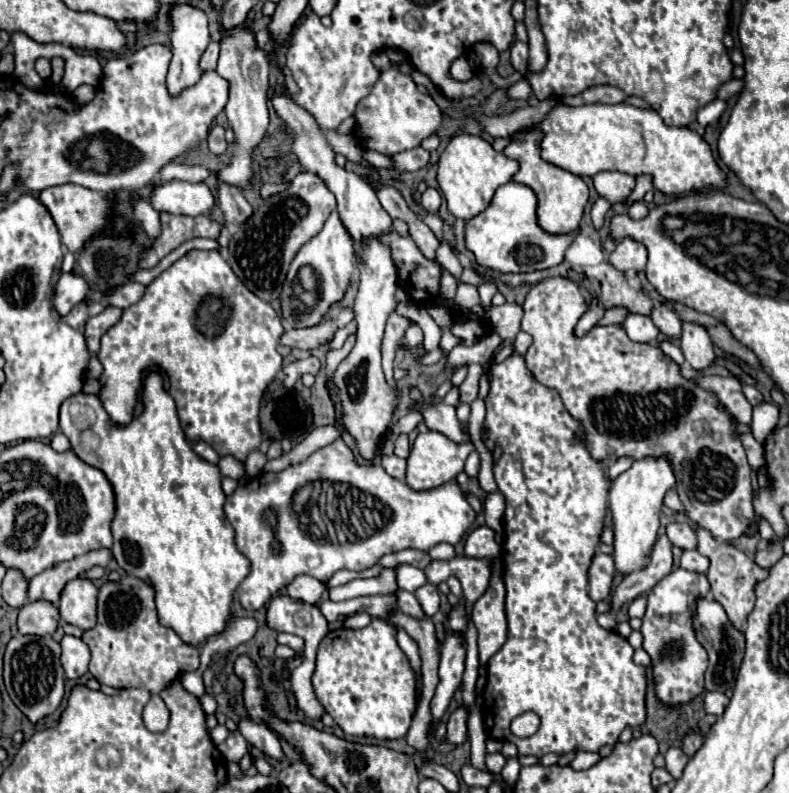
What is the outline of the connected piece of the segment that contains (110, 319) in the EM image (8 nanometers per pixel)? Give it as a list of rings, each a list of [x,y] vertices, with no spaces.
[[[106,305],[104,307],[104,313],[88,319],[84,337],[86,337],[86,347],[88,347],[88,353],[90,355],[96,355],[100,351],[100,337],[112,325],[116,325],[116,321],[120,321],[120,317],[122,317],[122,309],[116,309],[114,305]]]

